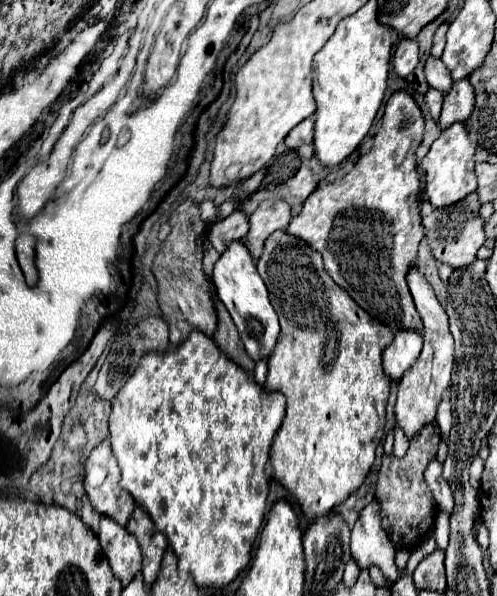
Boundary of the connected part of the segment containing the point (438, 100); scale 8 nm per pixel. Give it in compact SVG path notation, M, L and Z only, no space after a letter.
M428 88L428 92L426 92L426 104L430 108L432 118L438 120L440 118L440 108L442 108L442 96L440 96L440 92L434 90L434 88Z

